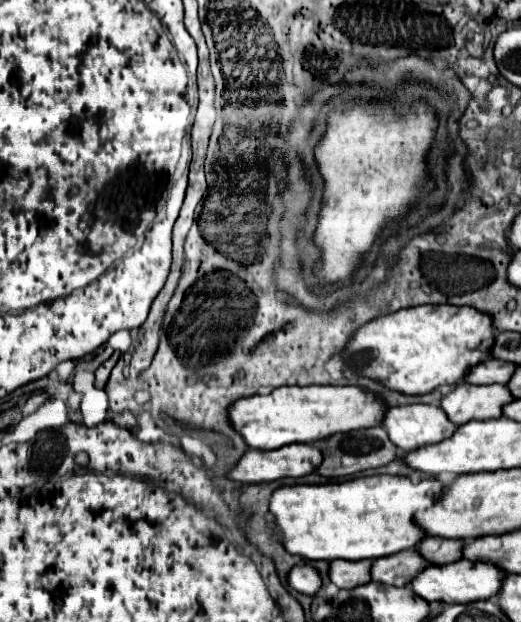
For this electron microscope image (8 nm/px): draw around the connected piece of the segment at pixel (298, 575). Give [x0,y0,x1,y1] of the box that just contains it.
[288,565,322,595]

